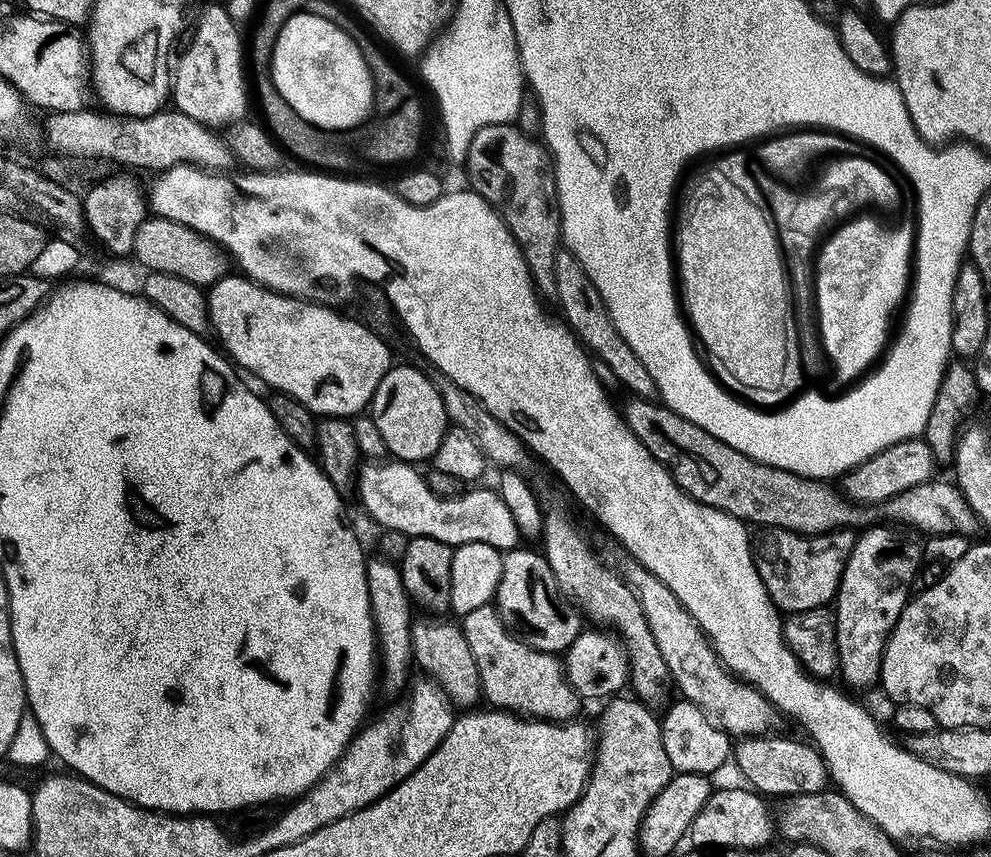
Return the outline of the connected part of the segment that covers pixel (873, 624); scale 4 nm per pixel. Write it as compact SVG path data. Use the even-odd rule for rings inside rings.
M883 523L877 528L865 527L856 536L856 545L848 556L836 591L834 615L839 675L844 676L843 683L849 689L875 689L879 685L888 635L894 630L902 610L913 595L912 583L920 572L920 560L925 559L921 533L907 526Z

